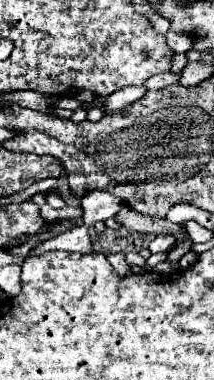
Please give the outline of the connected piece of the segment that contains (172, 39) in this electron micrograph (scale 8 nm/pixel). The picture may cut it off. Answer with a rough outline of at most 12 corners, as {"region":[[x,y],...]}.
{"region":[[169,31],[166,37],[175,53],[193,47],[193,37],[187,33]]}

